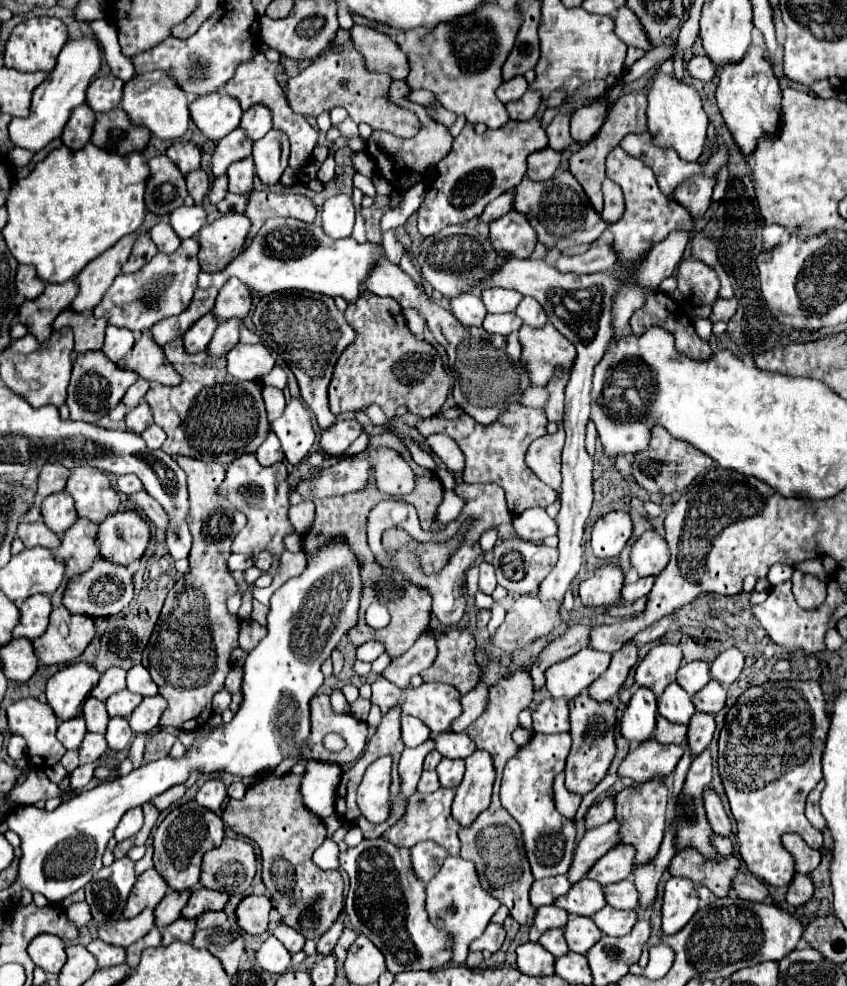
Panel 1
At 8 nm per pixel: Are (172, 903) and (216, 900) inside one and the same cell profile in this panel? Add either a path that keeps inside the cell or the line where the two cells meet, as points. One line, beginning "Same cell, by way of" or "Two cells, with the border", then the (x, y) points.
Two cells, with the border (181, 916), (182, 909), (186, 906), (186, 903), (190, 898), (191, 890)

